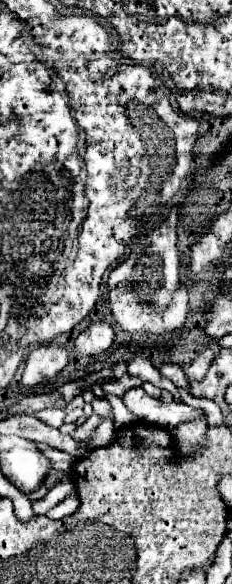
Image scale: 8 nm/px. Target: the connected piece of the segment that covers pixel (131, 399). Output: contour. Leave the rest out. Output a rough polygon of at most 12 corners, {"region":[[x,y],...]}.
{"region":[[143,388],[121,400],[139,420],[173,430],[205,416],[183,402],[163,404]]}

